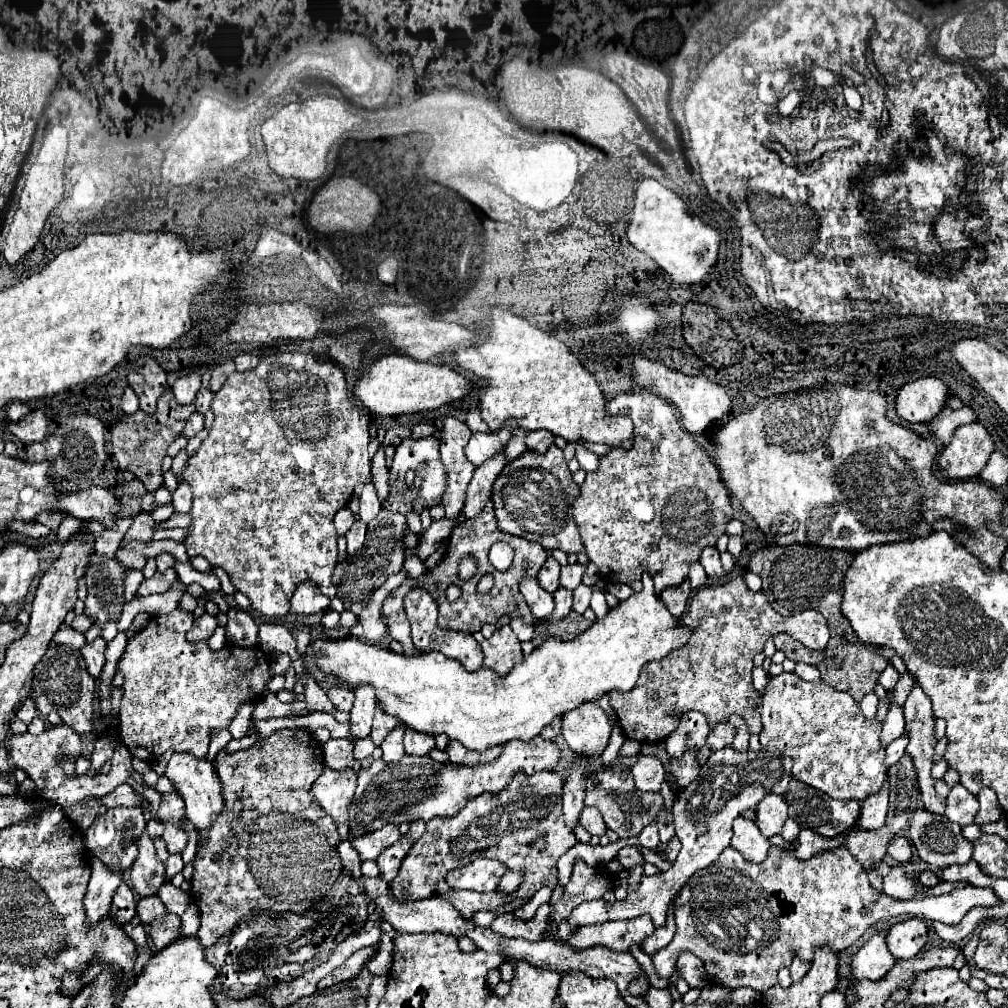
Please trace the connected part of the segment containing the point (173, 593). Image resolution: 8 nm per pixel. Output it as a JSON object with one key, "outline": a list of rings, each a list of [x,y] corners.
{"outline":[[[177,577],[177,583],[173,587],[169,587],[169,591],[161,593],[161,595],[149,595],[149,597],[135,597],[129,603],[123,605],[123,615],[117,623],[117,631],[123,633],[125,629],[129,629],[131,621],[135,615],[139,613],[149,613],[149,615],[159,615],[159,613],[169,613],[173,609],[179,607],[183,595],[187,591],[187,585]]]}

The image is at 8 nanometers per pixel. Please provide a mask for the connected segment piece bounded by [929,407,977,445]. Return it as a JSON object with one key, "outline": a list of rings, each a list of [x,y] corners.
{"outline":[[[945,407],[937,417],[933,417],[929,421],[929,433],[933,437],[937,437],[943,445],[949,443],[953,431],[963,425],[963,423],[971,423],[975,421],[975,411],[969,409],[969,407],[961,407],[961,409],[951,409],[951,407]]]}

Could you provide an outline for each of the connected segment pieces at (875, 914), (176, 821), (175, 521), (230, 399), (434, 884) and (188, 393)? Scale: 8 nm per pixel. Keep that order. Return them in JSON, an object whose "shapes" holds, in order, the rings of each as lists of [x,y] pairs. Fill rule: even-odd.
{"shapes":[[[[729,847],[713,865],[709,865],[709,869],[697,871],[685,883],[685,889],[681,889],[681,893],[675,899],[675,937],[665,949],[655,953],[651,959],[657,969],[657,975],[661,979],[669,979],[669,969],[675,969],[679,953],[691,951],[703,961],[707,977],[713,985],[723,985],[731,989],[751,987],[759,993],[765,993],[769,987],[777,985],[777,971],[781,967],[789,967],[793,957],[813,961],[815,949],[823,945],[827,945],[833,951],[843,951],[851,947],[877,921],[907,915],[919,917],[923,921],[941,921],[947,925],[955,925],[969,909],[977,905],[993,907],[997,903],[1001,903],[1001,899],[993,893],[993,889],[979,889],[971,885],[939,897],[923,897],[911,901],[891,899],[883,893],[877,893],[869,885],[865,869],[857,865],[857,859],[845,847],[823,851],[807,861],[797,859],[795,851],[791,849],[771,847],[767,859],[759,865],[745,861],[739,851]]],[[[161,793],[157,819],[165,825],[177,825],[179,829],[185,829],[181,825],[181,819],[185,819],[185,801],[181,801],[177,793]]],[[[174,513],[166,522],[160,522],[157,527],[169,528],[188,528],[192,523],[190,515],[183,513]]],[[[275,353],[269,357],[263,357],[255,369],[249,373],[231,373],[225,381],[225,385],[215,393],[211,401],[211,411],[215,415],[213,427],[209,429],[209,437],[203,441],[199,451],[189,459],[187,469],[183,471],[183,481],[187,481],[193,489],[193,525],[189,527],[189,537],[185,539],[185,547],[189,557],[203,555],[211,565],[221,567],[229,573],[231,583],[237,587],[237,591],[245,593],[251,601],[251,607],[267,617],[283,617],[291,609],[291,597],[299,583],[311,581],[319,587],[323,595],[329,599],[335,597],[335,587],[331,581],[333,569],[337,565],[337,531],[333,525],[333,517],[339,509],[347,507],[353,489],[357,483],[369,483],[371,481],[371,461],[367,455],[369,445],[369,421],[367,411],[355,405],[349,385],[343,377],[343,371],[329,361],[321,361],[309,353]]],[[[545,771],[537,775],[525,775],[525,773],[515,773],[513,781],[501,791],[501,793],[483,793],[481,797],[475,797],[469,801],[469,805],[457,813],[455,817],[437,817],[427,823],[425,833],[421,839],[413,845],[409,857],[405,857],[399,875],[389,883],[393,895],[397,901],[417,901],[417,899],[429,899],[429,897],[443,897],[447,899],[463,917],[471,919],[477,911],[495,911],[497,907],[509,903],[511,899],[517,897],[531,897],[535,891],[541,887],[555,889],[557,885],[557,861],[563,853],[567,853],[575,843],[575,833],[569,829],[563,821],[563,811],[561,811],[561,789],[563,789],[563,779],[555,771]],[[479,857],[487,859],[497,859],[501,861],[507,869],[525,869],[525,879],[521,887],[509,895],[503,897],[499,893],[487,893],[487,895],[473,895],[471,901],[461,901],[459,893],[449,893],[449,885],[445,881],[445,875],[457,867],[463,867],[465,863],[471,863]]],[[[189,373],[189,375],[181,377],[181,379],[177,379],[171,389],[173,389],[175,399],[181,405],[187,405],[187,403],[195,401],[195,395],[197,395],[199,387],[201,387],[201,375],[199,373]]]]}

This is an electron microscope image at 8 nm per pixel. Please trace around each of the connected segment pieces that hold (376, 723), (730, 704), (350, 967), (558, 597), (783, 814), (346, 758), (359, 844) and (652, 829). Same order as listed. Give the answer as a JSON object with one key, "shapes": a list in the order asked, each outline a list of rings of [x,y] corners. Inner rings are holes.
{"shapes":[[[[381,709],[375,713],[375,719],[373,719],[373,729],[371,729],[371,739],[375,745],[381,745],[381,741],[389,735],[391,729],[395,729],[399,721],[395,717],[389,717],[387,713],[381,713]]],[[[741,575],[731,577],[723,585],[705,585],[697,589],[681,623],[691,629],[691,639],[681,649],[669,653],[669,657],[649,661],[649,665],[641,669],[639,681],[631,691],[611,693],[611,707],[627,739],[639,743],[663,741],[677,729],[673,713],[691,709],[707,715],[709,727],[729,721],[735,713],[747,721],[751,733],[759,733],[763,729],[759,713],[761,693],[753,687],[751,671],[753,657],[763,651],[765,641],[777,633],[791,635],[807,649],[825,649],[829,641],[827,619],[821,613],[809,609],[795,617],[783,617],[771,609],[761,591],[749,591]]],[[[379,943],[371,945],[371,947],[363,947],[359,951],[355,951],[341,967],[337,967],[335,971],[331,971],[327,977],[323,977],[319,981],[319,989],[327,989],[331,985],[337,985],[341,981],[347,981],[347,979],[353,979],[353,977],[359,977],[359,973],[363,971],[363,967],[367,965],[367,961],[377,953],[379,949]]],[[[559,587],[559,589],[553,593],[553,599],[555,599],[555,609],[553,609],[553,613],[549,615],[549,619],[563,619],[563,617],[567,617],[569,611],[571,611],[573,591]]],[[[769,795],[757,805],[757,827],[765,837],[779,835],[783,823],[789,819],[783,795]]],[[[329,739],[323,745],[323,755],[325,755],[325,765],[335,771],[355,765],[353,745],[349,745],[349,739]]],[[[385,825],[383,829],[367,833],[365,837],[351,839],[351,843],[359,851],[359,857],[365,861],[365,859],[377,859],[387,847],[391,847],[399,839],[401,839],[399,829],[395,825]]],[[[655,823],[647,825],[645,831],[641,831],[639,841],[641,841],[641,847],[643,847],[643,849],[655,849],[655,847],[659,845],[659,831],[657,831],[657,825],[655,825]]]]}

